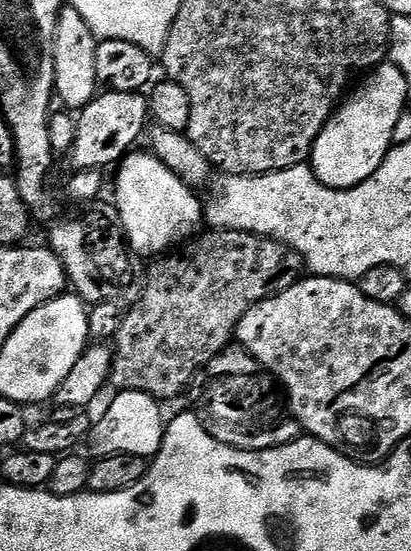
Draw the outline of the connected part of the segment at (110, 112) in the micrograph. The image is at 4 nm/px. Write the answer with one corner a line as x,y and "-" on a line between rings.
102,90
86,107
80,108
76,116
77,132
72,150
67,158
74,172
101,171
105,167
112,168
120,164
126,155
134,150
137,138
144,136
147,131
145,122
150,122
149,100
144,94
132,91

